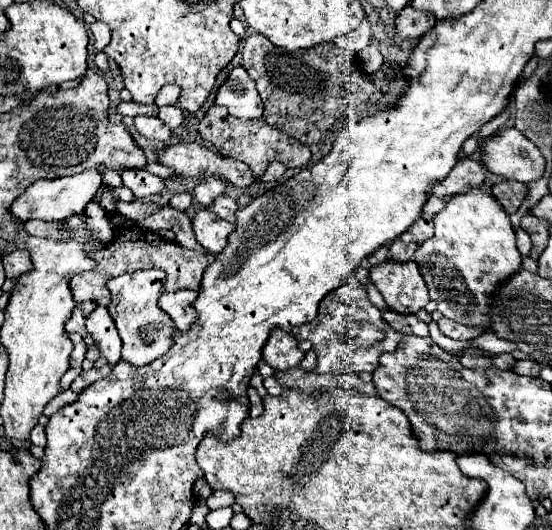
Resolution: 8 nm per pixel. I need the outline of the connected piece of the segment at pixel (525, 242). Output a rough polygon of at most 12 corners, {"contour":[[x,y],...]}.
{"contour":[[516,229],[518,251],[522,257],[530,255],[532,243],[528,233]]}

